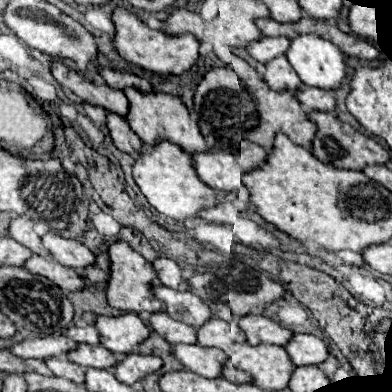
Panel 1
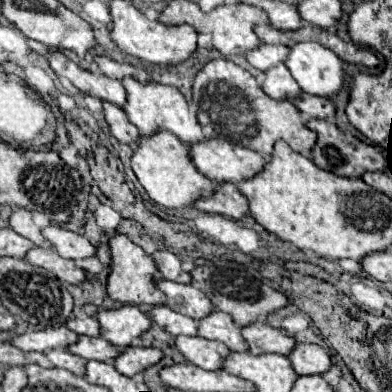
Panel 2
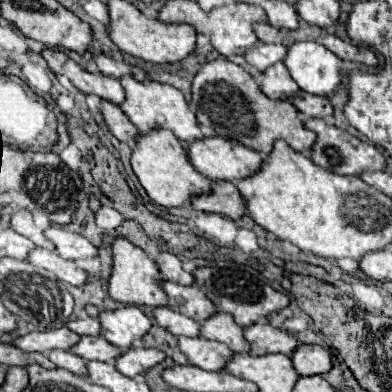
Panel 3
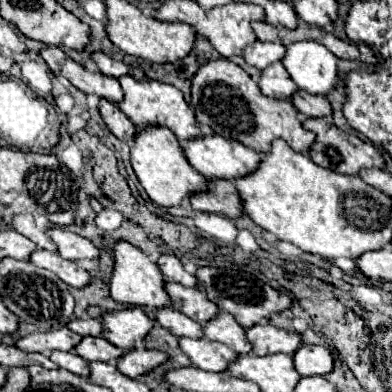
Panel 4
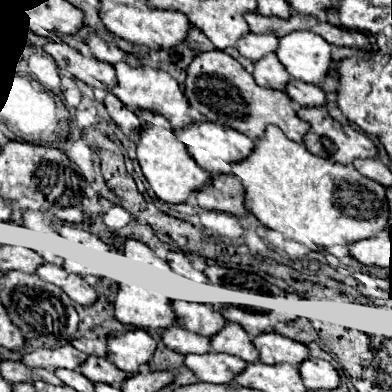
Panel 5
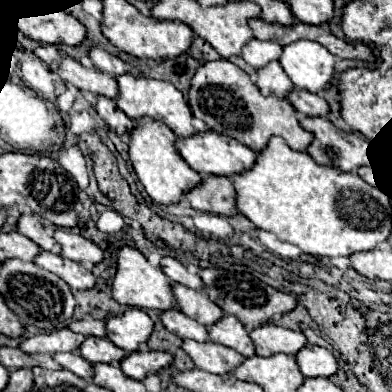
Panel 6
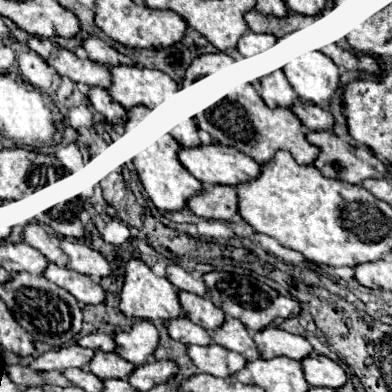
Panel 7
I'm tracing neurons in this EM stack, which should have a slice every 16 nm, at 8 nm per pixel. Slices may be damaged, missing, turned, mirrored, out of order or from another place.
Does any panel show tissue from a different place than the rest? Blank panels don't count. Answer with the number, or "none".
none

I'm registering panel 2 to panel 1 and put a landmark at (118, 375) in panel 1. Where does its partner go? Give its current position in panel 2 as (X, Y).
(117, 366)

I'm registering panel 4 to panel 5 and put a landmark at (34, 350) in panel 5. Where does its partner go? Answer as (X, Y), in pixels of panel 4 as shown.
(30, 335)

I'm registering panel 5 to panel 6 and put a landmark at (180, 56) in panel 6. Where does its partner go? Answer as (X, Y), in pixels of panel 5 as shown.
(175, 45)

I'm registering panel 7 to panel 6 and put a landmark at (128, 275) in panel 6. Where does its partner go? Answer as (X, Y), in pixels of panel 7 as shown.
(134, 286)

